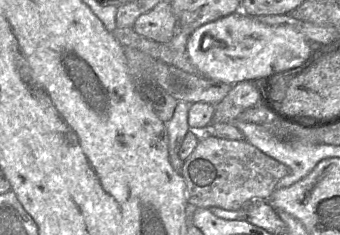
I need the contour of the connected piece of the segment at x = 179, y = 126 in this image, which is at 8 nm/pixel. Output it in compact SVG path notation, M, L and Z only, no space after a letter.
M178 101L171 120L165 123L169 137L169 161L173 169L180 173L182 171L184 161L179 157L179 150L184 137L190 130L188 124L188 112L189 104L183 101Z

